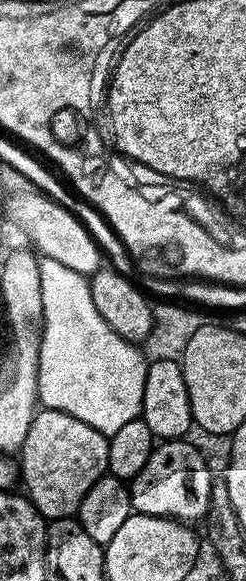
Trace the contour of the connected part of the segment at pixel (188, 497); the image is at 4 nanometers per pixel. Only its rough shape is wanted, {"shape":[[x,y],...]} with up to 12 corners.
{"shape":[[190,440],[159,441],[131,511],[201,523],[215,475]]}

